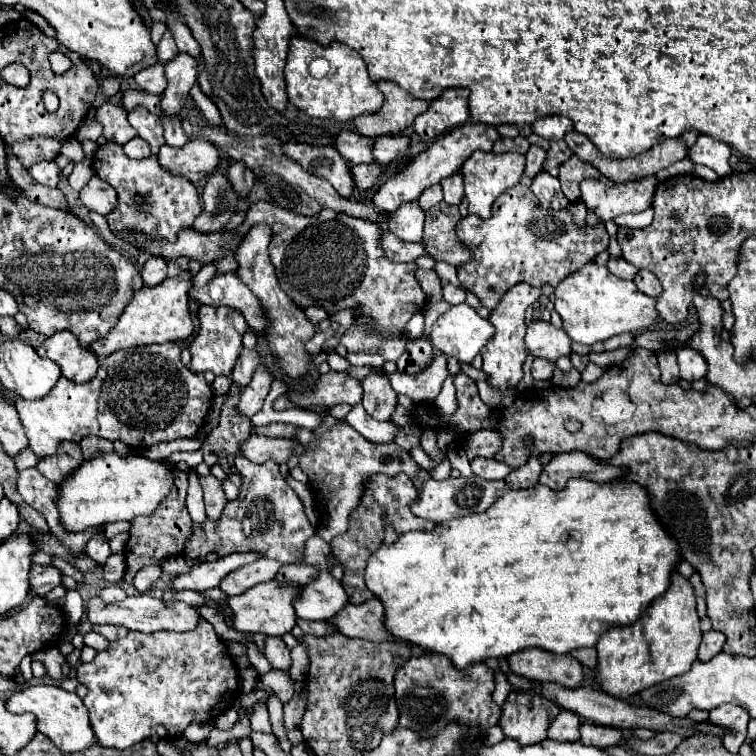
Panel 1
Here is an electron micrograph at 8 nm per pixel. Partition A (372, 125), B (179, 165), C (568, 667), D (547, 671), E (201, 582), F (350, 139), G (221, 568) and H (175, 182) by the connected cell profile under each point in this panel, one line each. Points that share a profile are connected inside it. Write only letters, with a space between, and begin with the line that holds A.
A
B
C D
E G
F
H

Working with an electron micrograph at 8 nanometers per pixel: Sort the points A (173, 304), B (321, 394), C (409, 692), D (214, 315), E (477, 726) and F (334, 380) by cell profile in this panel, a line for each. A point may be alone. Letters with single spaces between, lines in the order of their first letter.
A
B F
C E
D

